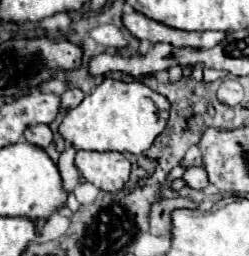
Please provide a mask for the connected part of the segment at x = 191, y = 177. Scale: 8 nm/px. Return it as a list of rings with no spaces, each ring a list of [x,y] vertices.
[[[197,166],[187,168],[185,174],[183,174],[183,180],[185,180],[185,184],[187,184],[189,188],[195,188],[195,190],[205,190],[205,188],[209,186],[205,170],[203,170],[203,168],[197,168]]]

